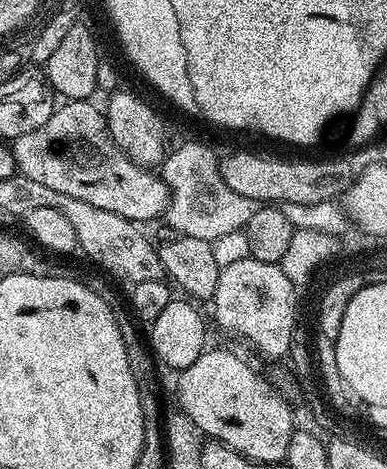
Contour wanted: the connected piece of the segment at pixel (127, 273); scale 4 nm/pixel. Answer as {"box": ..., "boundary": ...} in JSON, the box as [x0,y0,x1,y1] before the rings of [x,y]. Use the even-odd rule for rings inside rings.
{"box":[27,185,164,285],"boundary":[[[45,185],[39,187],[39,191],[35,191],[35,187],[27,191],[27,203],[35,203],[35,199],[57,209],[57,213],[62,213],[68,218],[69,223],[73,225],[73,231],[77,233],[78,250],[84,251],[101,270],[108,271],[112,280],[124,279],[127,285],[134,285],[146,279],[157,281],[164,278],[158,246],[148,236],[147,240],[132,220],[112,211],[97,209],[97,205],[89,205],[89,201],[57,193],[57,189],[48,189]]]}

